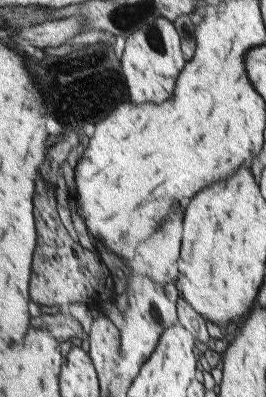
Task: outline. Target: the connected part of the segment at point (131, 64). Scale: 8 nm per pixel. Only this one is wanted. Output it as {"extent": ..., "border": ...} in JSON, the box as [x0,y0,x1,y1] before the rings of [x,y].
{"extent":[120,17,186,103],"border":[[[163,17],[156,18],[153,25],[142,25],[125,39],[120,66],[132,103],[163,103],[174,93],[175,77],[186,65],[180,50],[179,34],[174,25]]]}

